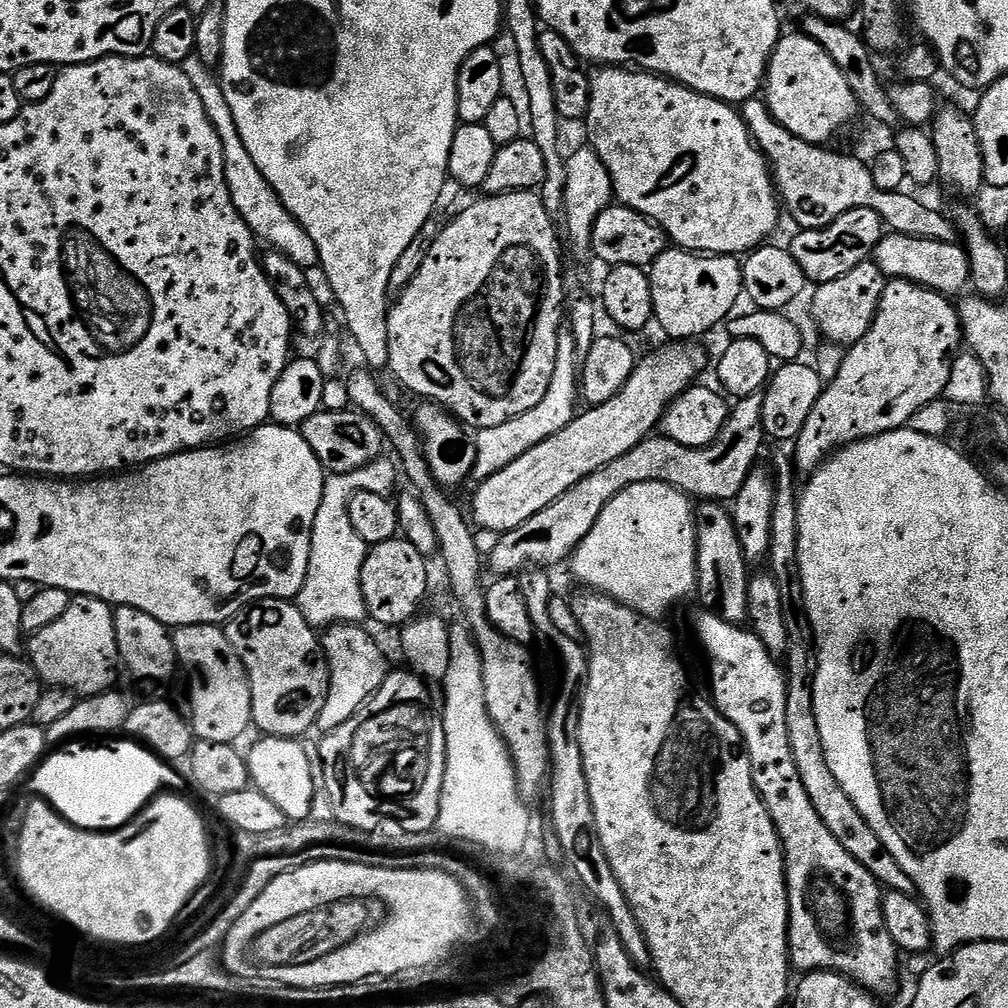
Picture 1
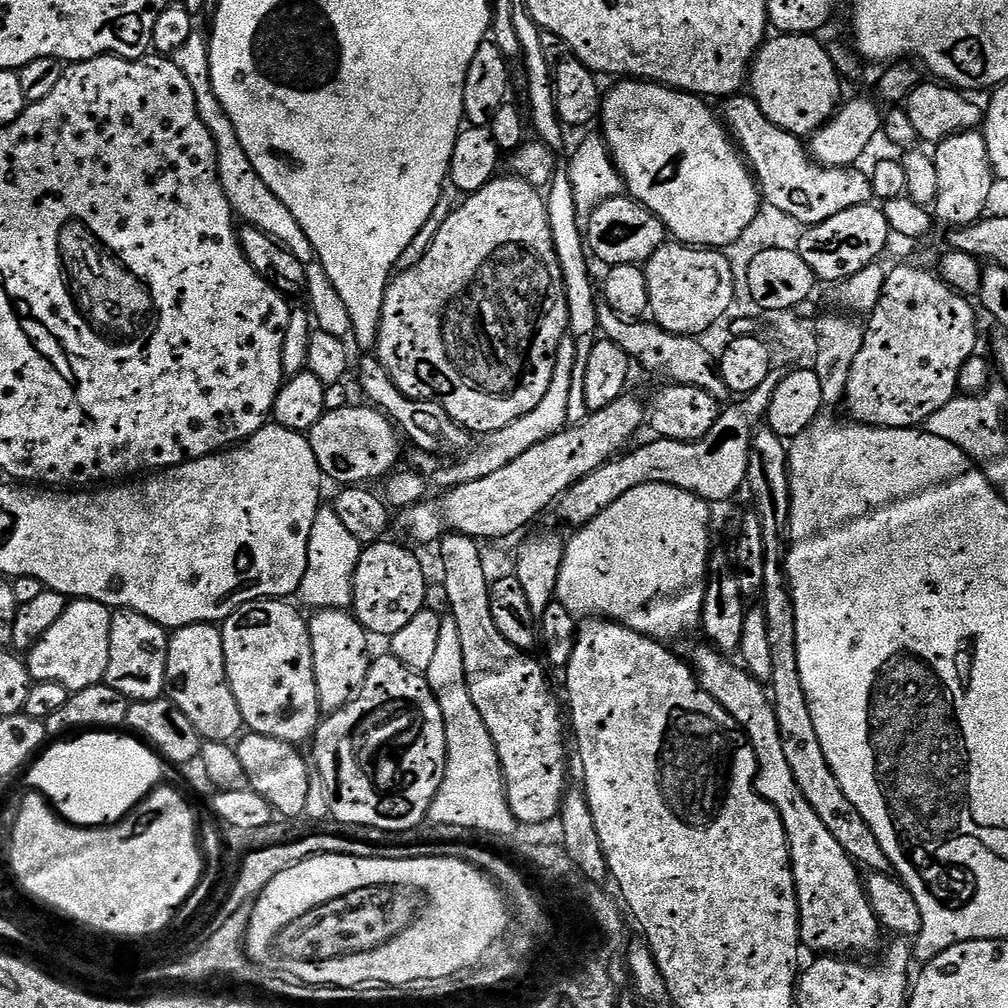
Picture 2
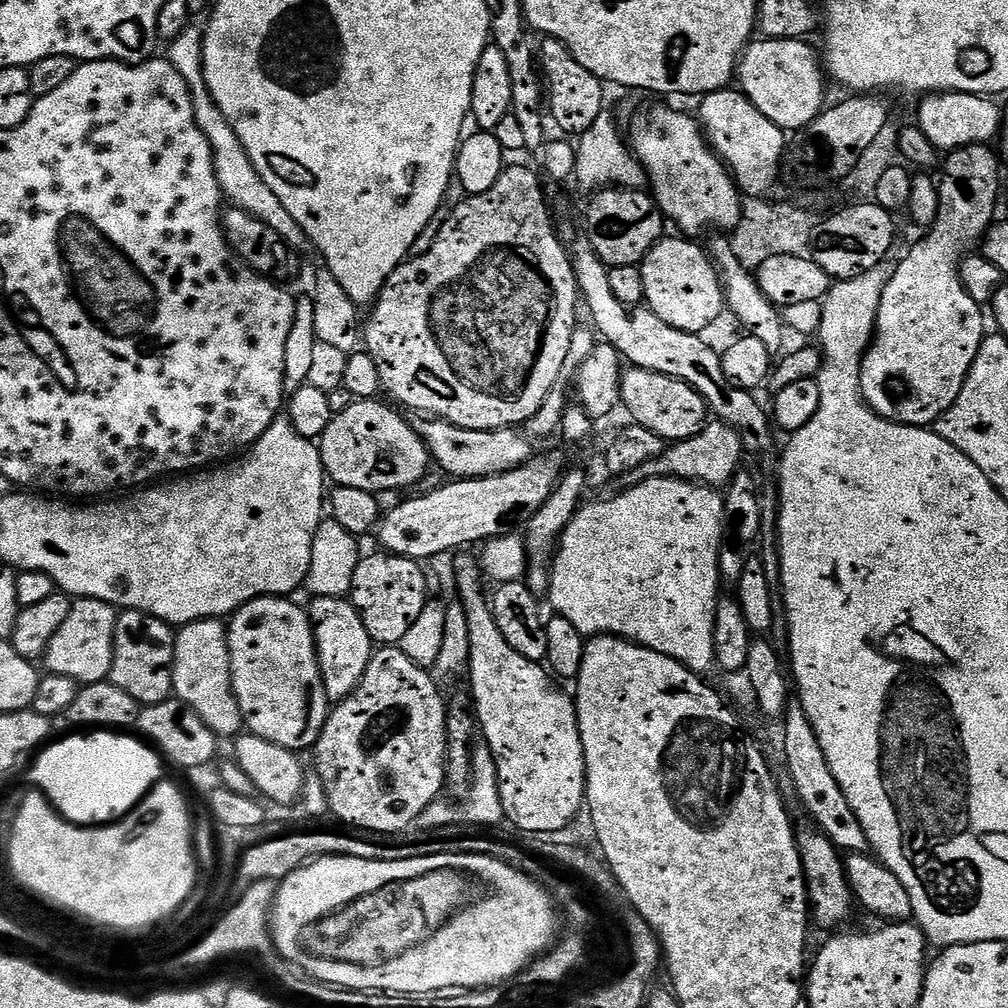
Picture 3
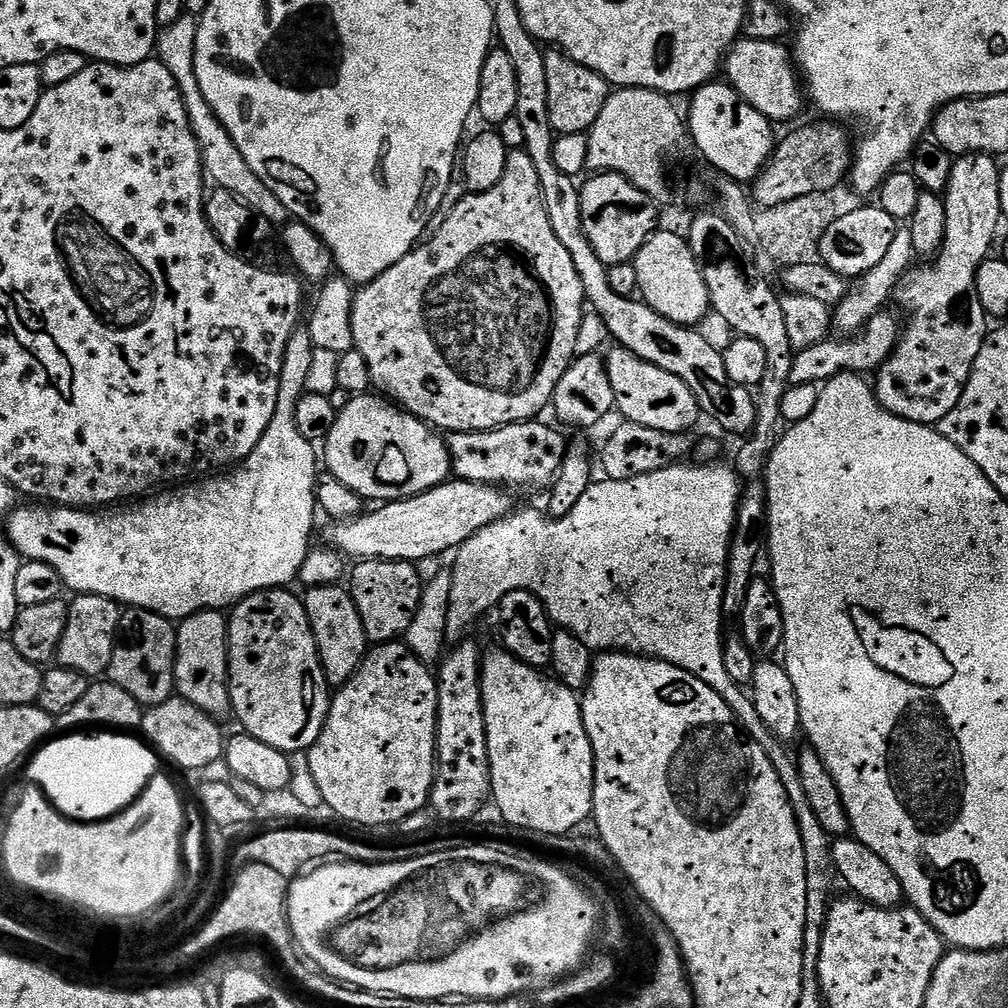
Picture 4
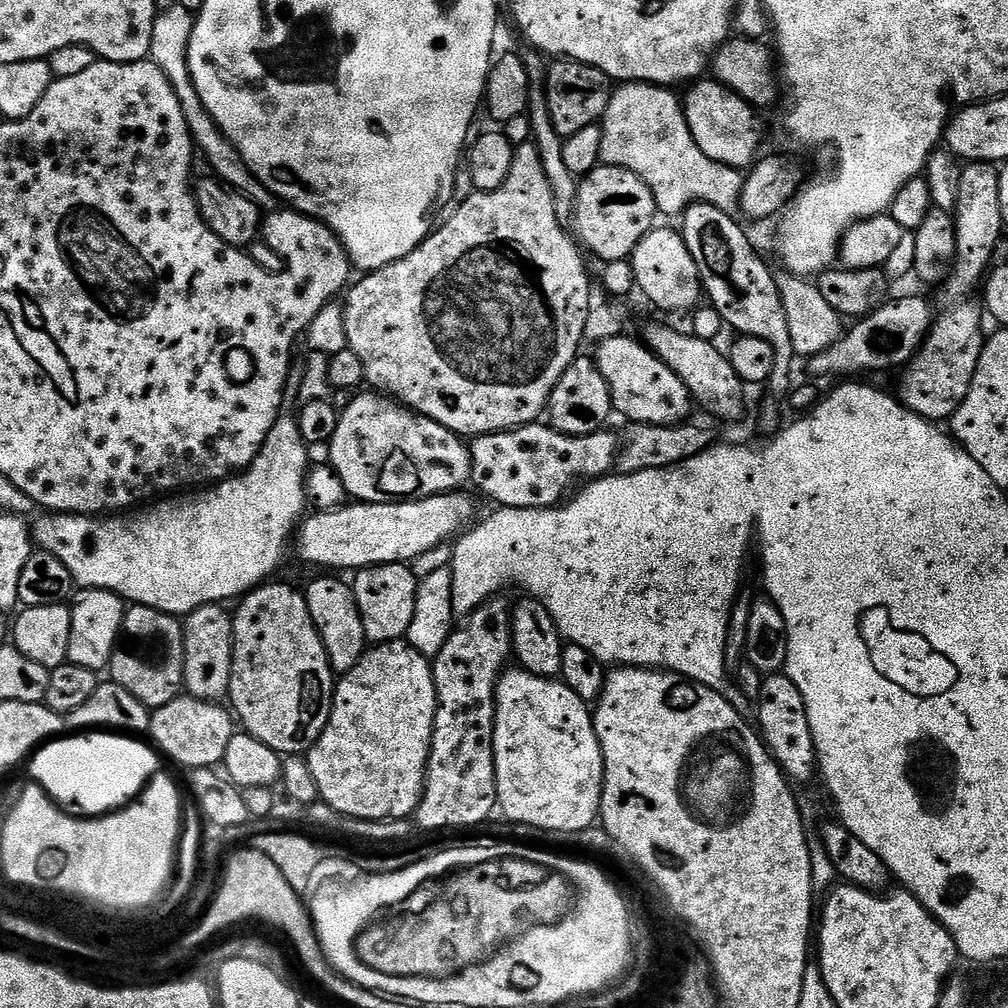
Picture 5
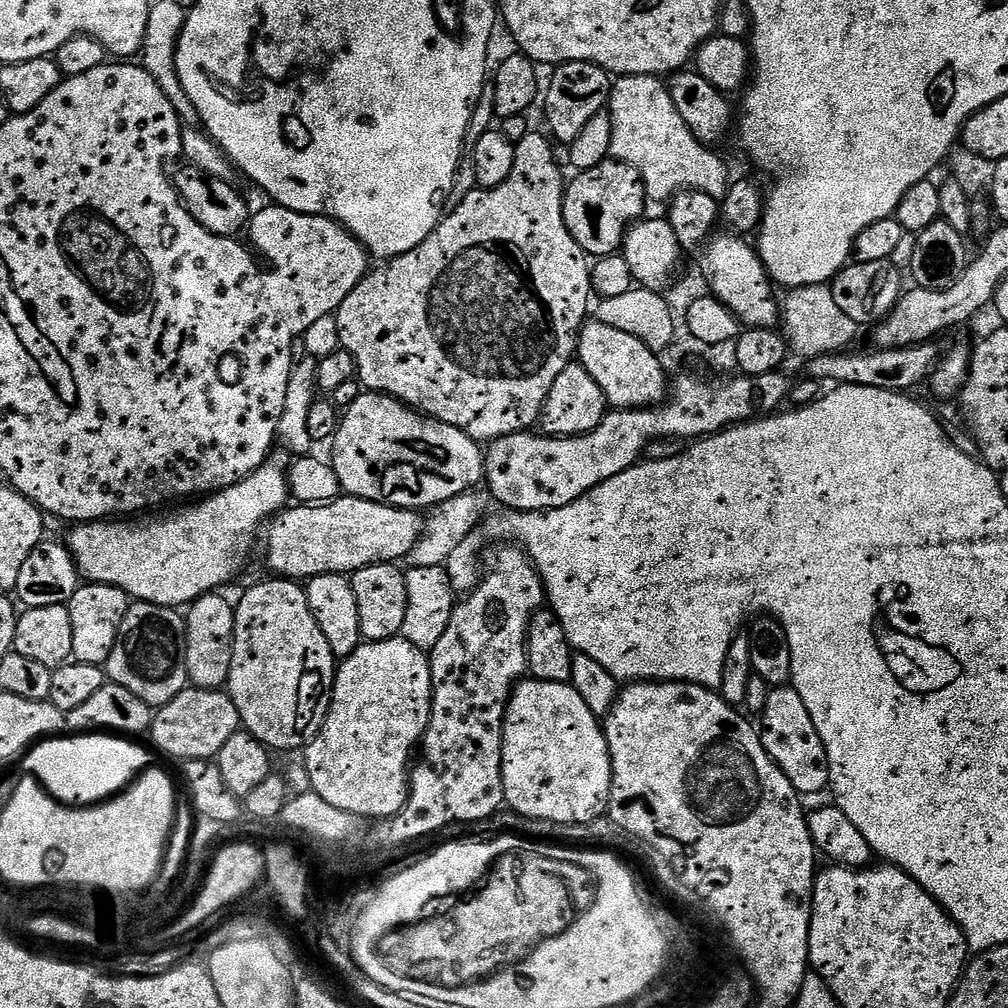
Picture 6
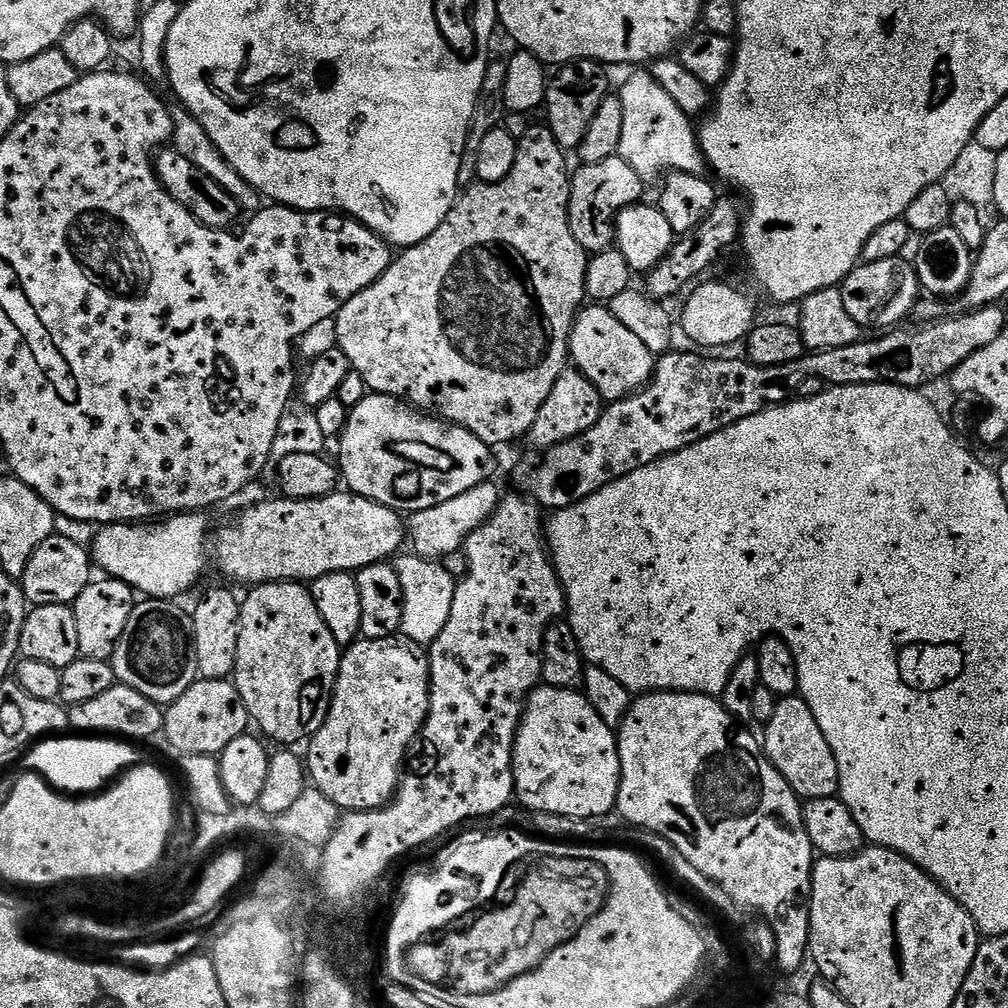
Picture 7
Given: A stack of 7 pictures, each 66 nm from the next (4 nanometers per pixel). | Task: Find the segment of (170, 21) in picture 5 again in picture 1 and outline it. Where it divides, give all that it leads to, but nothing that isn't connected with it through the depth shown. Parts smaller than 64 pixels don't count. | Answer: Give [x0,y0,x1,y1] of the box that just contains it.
[182,54,319,269]

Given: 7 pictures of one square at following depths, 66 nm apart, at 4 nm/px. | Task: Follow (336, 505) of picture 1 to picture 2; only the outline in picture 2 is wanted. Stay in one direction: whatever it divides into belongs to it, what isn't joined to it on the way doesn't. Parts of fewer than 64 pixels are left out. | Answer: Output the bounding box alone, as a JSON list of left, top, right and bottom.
[299,507,361,610]

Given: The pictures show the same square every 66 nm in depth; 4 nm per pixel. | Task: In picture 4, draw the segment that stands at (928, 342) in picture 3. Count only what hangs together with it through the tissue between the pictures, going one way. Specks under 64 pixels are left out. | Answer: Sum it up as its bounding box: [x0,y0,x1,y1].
[874,152,1002,426]

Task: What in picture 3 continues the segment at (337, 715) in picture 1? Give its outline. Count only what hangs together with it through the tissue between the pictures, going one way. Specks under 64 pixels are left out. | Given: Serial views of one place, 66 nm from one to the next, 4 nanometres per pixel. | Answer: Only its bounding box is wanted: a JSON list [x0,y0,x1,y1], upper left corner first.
[306,596,374,702]

